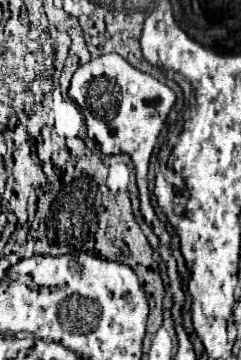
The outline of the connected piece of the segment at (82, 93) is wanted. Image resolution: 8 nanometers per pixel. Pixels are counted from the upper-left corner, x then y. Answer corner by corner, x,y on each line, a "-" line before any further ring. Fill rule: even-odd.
103,54
83,66
77,68
77,72
71,78
69,96
79,104
89,138
95,138
103,154
119,154
125,152
131,156
135,166
135,178
139,188
139,200
141,200
141,214
149,226
155,224
155,212
149,202
147,192
147,168
149,158
155,148
157,136
165,124
165,118
175,104
175,92
153,78
151,74
145,74
137,68
133,68
127,60
123,60
119,54

